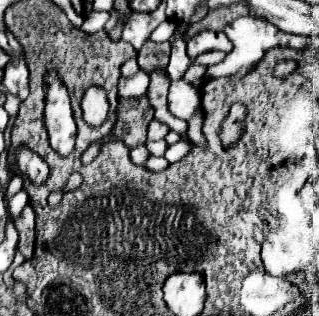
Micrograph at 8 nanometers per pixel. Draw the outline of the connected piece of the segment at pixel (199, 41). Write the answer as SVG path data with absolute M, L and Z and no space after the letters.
M203 30L187 42L187 56L191 60L195 60L199 54L211 52L211 50L221 50L221 52L229 54L233 50L233 44L223 32L213 32L213 30Z

